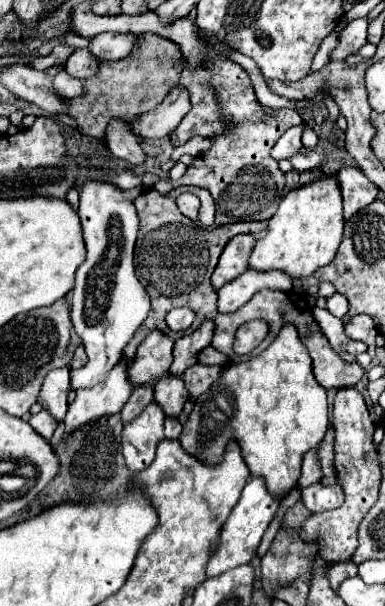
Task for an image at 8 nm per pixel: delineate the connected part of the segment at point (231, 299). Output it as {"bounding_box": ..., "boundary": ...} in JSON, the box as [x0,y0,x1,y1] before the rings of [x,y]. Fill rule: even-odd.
{"bounding_box":[219,270,293,312],"boundary":[[[247,270],[237,280],[231,280],[219,288],[219,312],[235,312],[261,288],[291,290],[293,282],[285,272],[253,272]]]}

